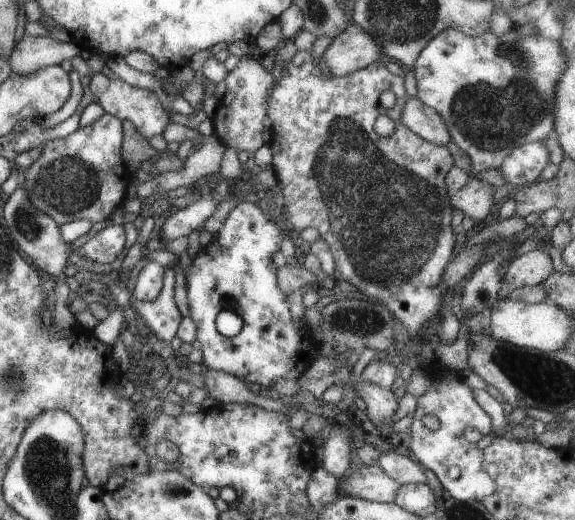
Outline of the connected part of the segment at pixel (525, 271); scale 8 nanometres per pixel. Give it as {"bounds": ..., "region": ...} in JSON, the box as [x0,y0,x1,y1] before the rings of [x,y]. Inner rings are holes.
{"bounds":[501,249,553,293],"region":[[[534,249],[516,255],[506,266],[501,283],[506,284],[509,293],[522,286],[540,284],[553,271],[548,253]]]}

